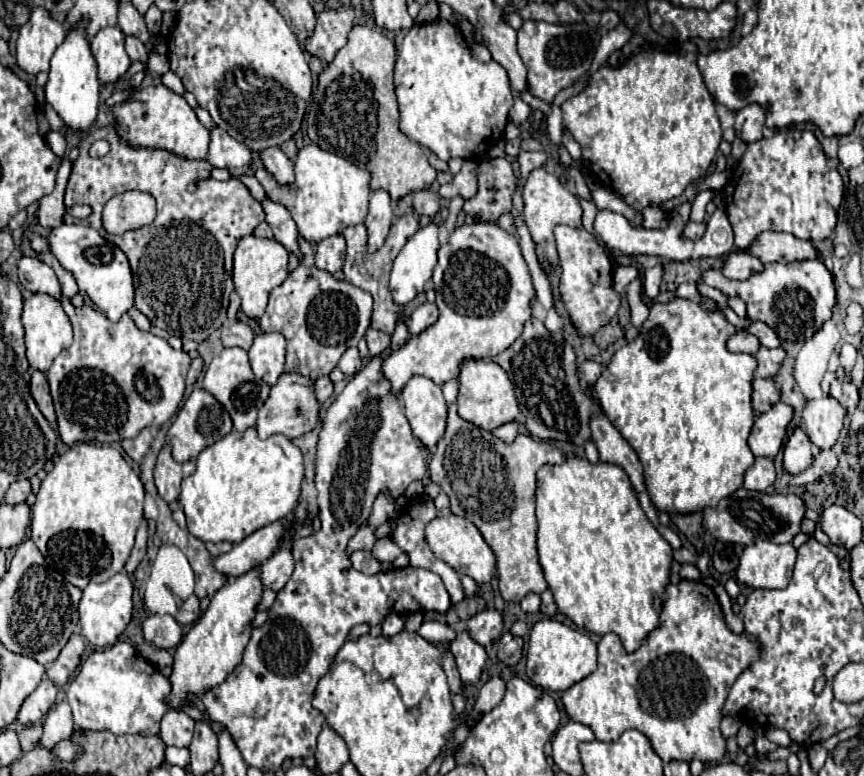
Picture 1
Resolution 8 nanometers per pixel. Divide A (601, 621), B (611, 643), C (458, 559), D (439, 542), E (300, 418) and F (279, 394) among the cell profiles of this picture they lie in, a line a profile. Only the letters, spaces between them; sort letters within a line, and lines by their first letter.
A
B
C D
E F

